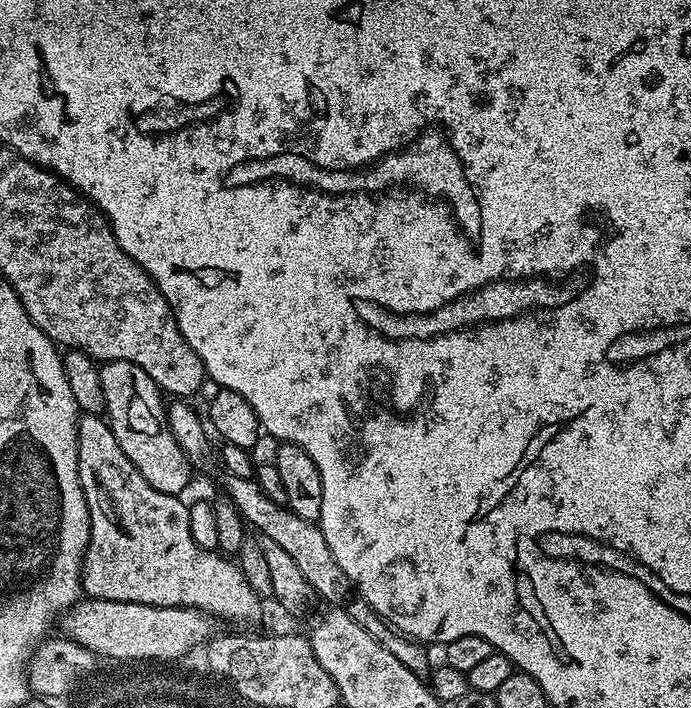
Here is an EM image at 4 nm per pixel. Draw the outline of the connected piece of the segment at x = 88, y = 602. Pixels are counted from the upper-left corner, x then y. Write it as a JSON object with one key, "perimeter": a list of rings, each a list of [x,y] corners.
{"perimeter":[[[91,598],[77,600],[63,613],[62,624],[63,620],[67,639],[89,648],[97,657],[110,656],[114,660],[180,660],[199,644],[207,645],[218,625],[217,617],[197,608],[171,608]]]}

